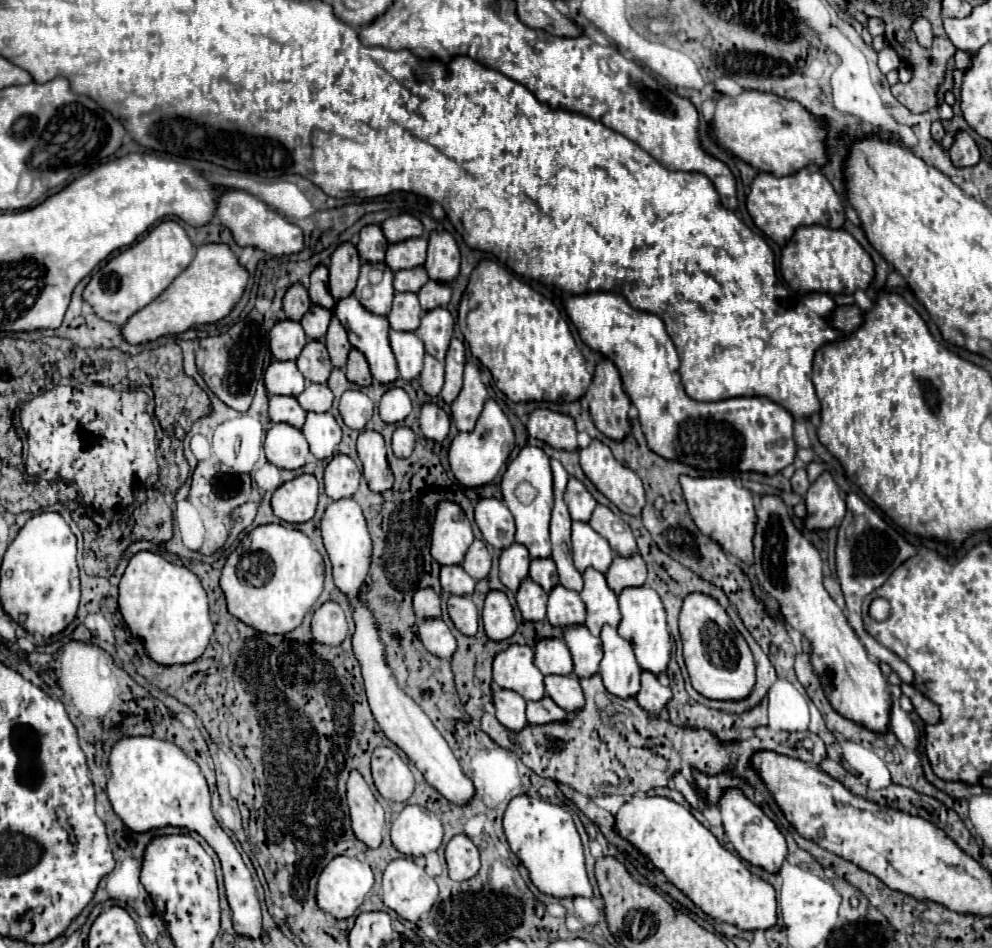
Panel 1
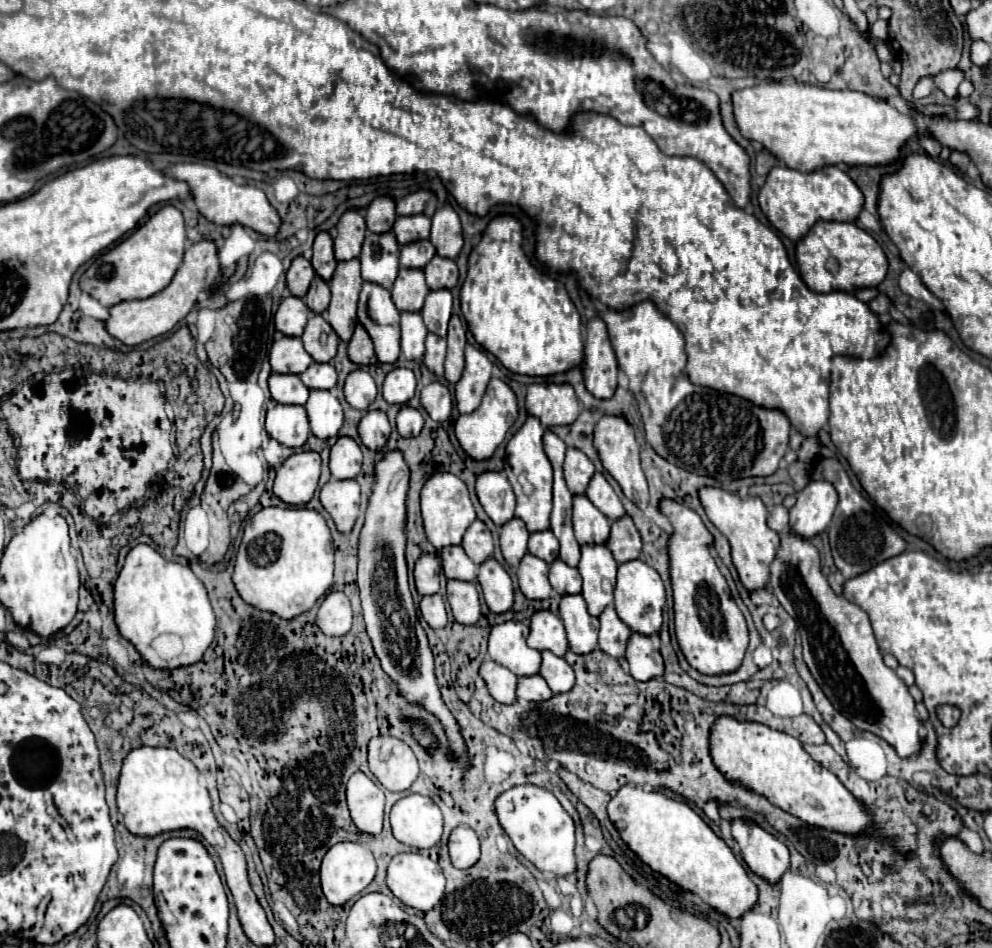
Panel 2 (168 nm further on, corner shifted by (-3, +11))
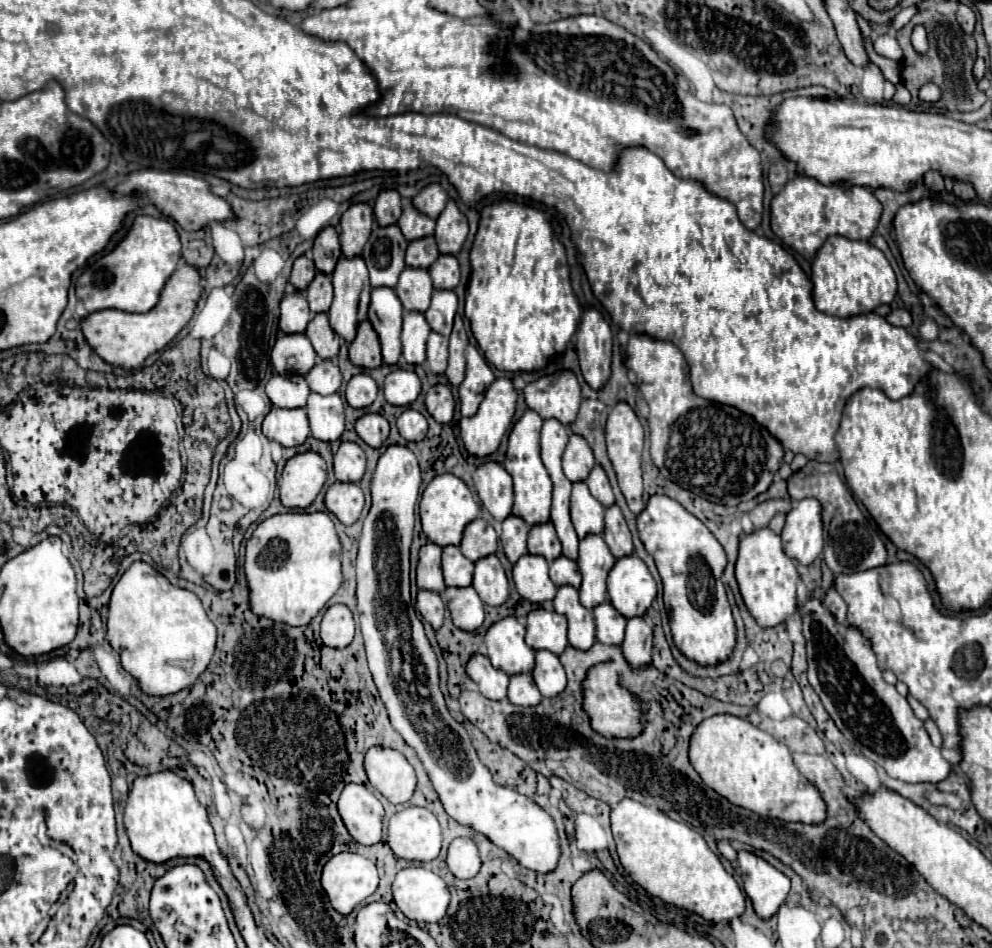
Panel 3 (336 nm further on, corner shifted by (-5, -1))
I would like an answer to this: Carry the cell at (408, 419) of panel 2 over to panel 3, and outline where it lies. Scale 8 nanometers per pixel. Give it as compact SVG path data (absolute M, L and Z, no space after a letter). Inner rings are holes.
M405 409L397 419L397 429L407 441L421 441L427 435L427 419L415 409Z

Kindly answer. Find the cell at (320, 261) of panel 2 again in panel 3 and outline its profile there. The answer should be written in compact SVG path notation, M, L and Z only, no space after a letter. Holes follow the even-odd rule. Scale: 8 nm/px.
M325 227L313 245L313 261L317 271L321 273L333 273L337 261L341 259L341 243L339 243L339 235L335 227Z

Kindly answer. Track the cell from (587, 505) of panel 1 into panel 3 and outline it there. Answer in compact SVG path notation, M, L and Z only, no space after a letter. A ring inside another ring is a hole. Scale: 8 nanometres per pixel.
M569 435L569 443L563 453L563 471L569 481L585 481L595 465L593 449L583 435Z

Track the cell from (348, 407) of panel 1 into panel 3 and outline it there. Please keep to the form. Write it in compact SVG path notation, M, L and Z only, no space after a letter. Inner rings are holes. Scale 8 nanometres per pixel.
M359 373L359 375L353 375L351 381L347 383L347 391L345 391L345 397L347 397L347 403L351 407L369 407L375 397L377 397L377 385L375 381L365 375L365 373Z

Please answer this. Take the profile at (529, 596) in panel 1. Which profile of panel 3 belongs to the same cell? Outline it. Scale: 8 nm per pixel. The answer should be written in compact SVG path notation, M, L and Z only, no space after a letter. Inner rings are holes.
M525 553L513 565L513 583L523 599L537 605L547 605L557 593L557 587L549 579L549 563L541 555Z

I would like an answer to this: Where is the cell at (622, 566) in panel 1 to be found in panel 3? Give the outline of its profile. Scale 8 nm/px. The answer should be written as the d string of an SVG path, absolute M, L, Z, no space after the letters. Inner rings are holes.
M611 505L605 509L605 529L603 529L603 539L609 545L611 553L619 559L625 555L633 553L633 541L629 527L623 519L623 513L619 505Z

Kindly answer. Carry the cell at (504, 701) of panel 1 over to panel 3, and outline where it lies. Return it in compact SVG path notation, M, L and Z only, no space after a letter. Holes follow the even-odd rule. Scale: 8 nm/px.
M473 653L473 657L469 657L467 675L477 683L479 691L485 697L489 697L493 701L501 701L507 697L509 675L501 669L495 669L485 655Z

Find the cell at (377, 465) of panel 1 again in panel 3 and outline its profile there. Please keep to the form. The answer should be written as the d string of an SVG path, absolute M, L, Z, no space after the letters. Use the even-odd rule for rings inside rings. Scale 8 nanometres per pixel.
M365 413L355 423L357 435L371 447L379 447L389 435L389 423L379 413Z

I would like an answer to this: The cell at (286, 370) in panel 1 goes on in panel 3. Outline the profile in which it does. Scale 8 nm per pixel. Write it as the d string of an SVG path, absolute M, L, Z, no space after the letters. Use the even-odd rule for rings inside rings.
M305 333L281 335L271 351L271 363L279 375L305 375L317 363L317 353Z

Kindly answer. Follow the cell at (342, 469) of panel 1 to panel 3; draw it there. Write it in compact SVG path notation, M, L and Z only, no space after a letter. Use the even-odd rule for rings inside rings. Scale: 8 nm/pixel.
M343 441L335 453L335 477L337 481L361 481L365 473L365 451L351 441Z

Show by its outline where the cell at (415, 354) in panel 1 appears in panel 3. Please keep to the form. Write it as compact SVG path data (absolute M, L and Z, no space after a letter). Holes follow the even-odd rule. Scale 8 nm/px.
M405 311L403 313L403 357L411 365L421 365L425 361L425 343L431 333L429 323L425 321L423 313Z

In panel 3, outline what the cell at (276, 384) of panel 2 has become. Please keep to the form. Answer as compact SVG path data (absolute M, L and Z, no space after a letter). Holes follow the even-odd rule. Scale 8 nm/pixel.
M273 375L267 381L267 395L271 399L271 403L275 407L285 407L285 409L293 409L293 407L305 407L307 397L311 393L307 381L303 375Z

